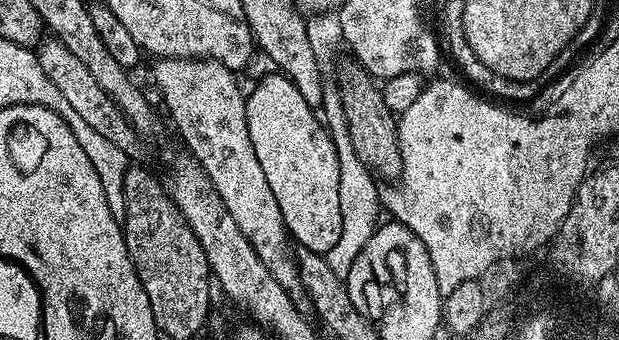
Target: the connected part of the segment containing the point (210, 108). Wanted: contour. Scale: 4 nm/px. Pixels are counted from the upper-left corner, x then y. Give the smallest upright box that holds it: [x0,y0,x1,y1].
[155,57,309,311]

